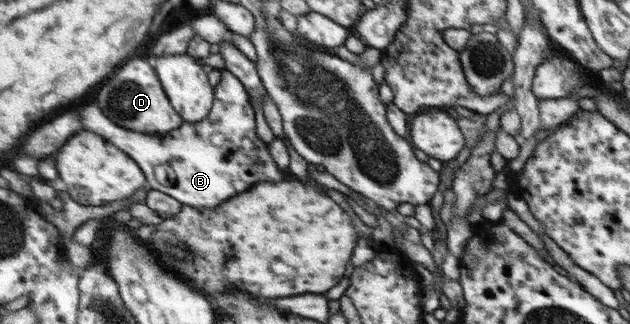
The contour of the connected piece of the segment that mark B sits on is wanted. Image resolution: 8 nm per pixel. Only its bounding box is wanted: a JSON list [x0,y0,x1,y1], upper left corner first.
[81,68,285,209]

